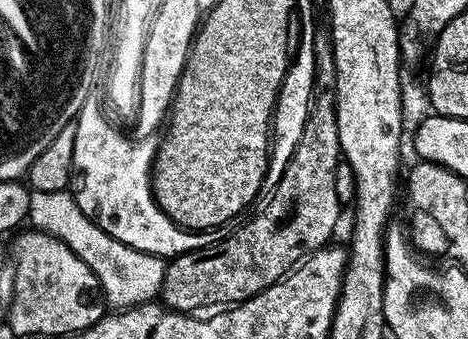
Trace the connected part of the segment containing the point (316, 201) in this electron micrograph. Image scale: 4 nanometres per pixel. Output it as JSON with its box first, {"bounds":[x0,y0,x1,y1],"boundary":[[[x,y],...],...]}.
{"bounds":[159,27,343,314],"boundary":[[[318,27],[315,34],[315,46],[313,47],[313,100],[309,104],[309,113],[307,114],[307,122],[303,126],[303,134],[299,138],[299,146],[295,146],[295,154],[289,159],[289,164],[285,167],[284,176],[276,181],[277,189],[273,192],[273,197],[269,200],[269,205],[258,214],[254,220],[249,220],[234,236],[229,236],[226,240],[221,240],[218,244],[210,243],[204,248],[198,248],[196,252],[185,252],[181,256],[174,256],[165,265],[165,277],[163,278],[163,286],[159,293],[160,303],[166,308],[172,308],[175,312],[183,312],[186,314],[200,313],[200,308],[209,308],[205,310],[213,310],[218,306],[232,306],[240,304],[241,301],[251,298],[255,294],[259,294],[263,290],[270,288],[275,282],[279,282],[284,276],[289,275],[294,268],[300,265],[306,256],[317,251],[318,248],[326,247],[330,243],[329,240],[333,236],[333,231],[337,228],[337,219],[343,212],[343,206],[339,202],[339,198],[335,194],[335,170],[339,161],[342,159],[341,147],[339,146],[339,126],[337,125],[337,71],[335,70],[335,58],[333,57],[333,42],[330,31],[326,27]]]}

